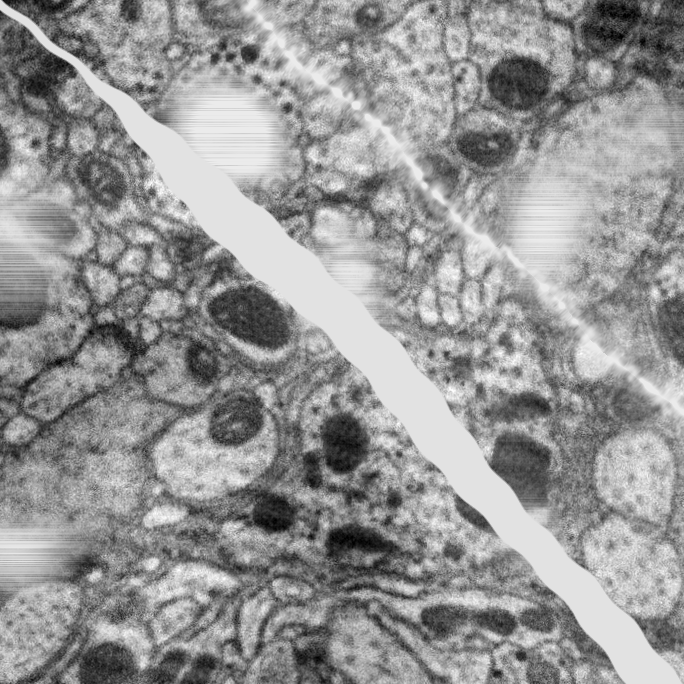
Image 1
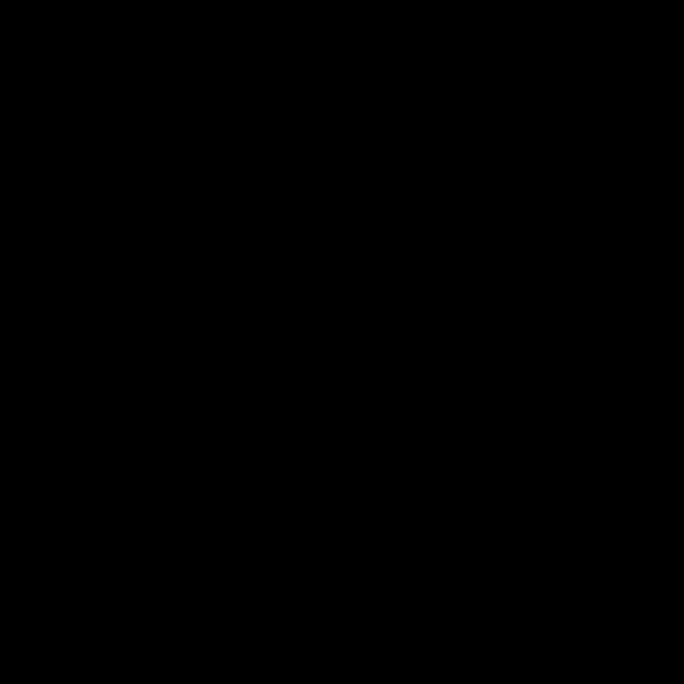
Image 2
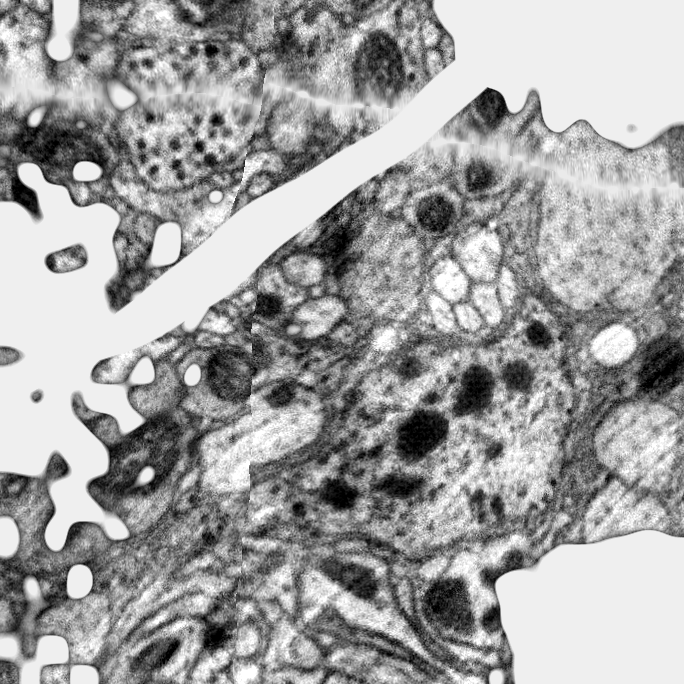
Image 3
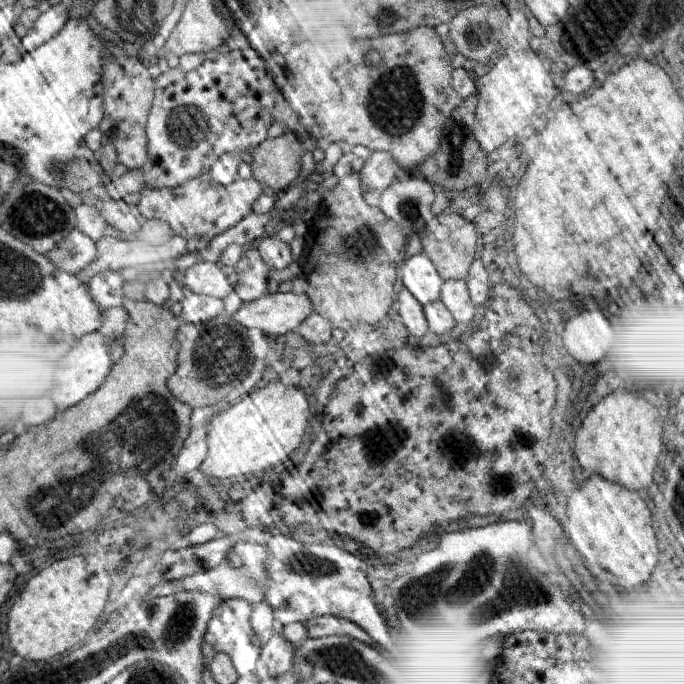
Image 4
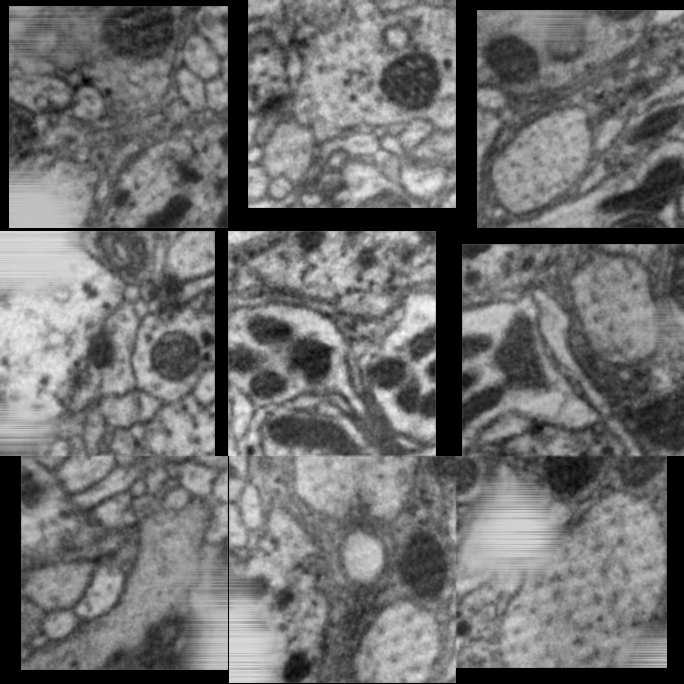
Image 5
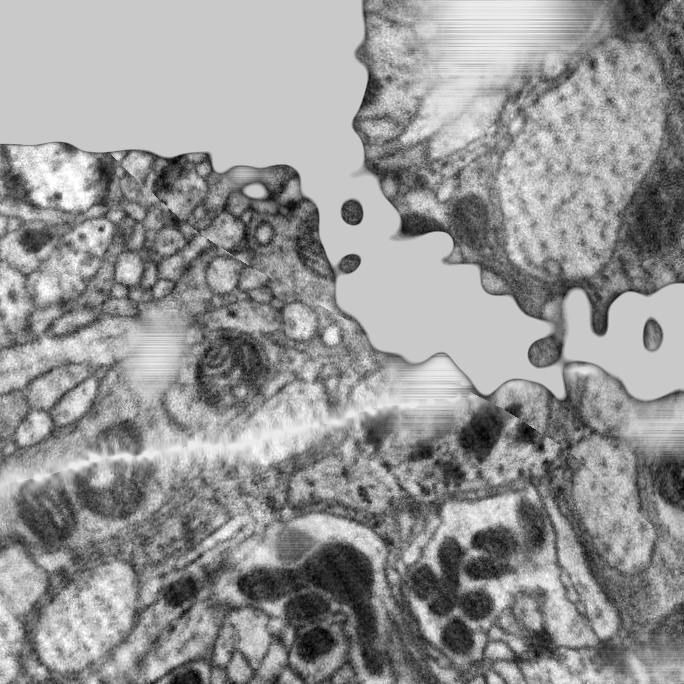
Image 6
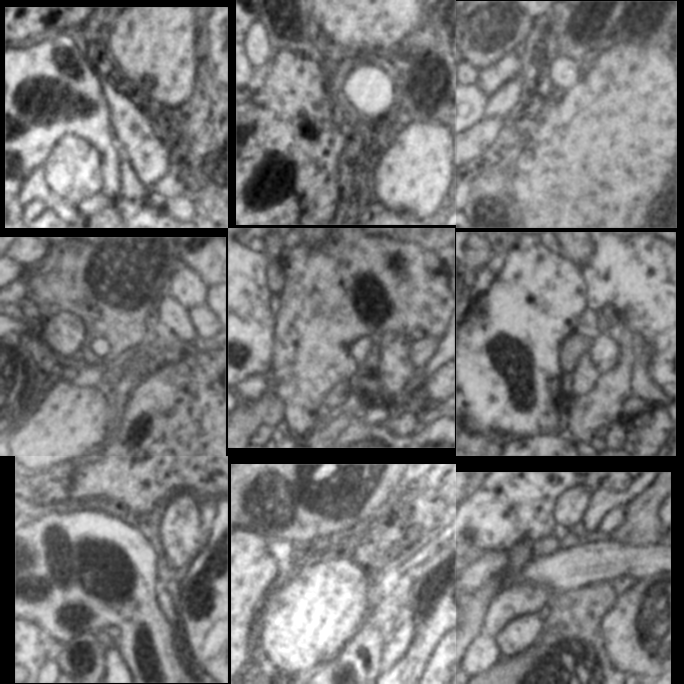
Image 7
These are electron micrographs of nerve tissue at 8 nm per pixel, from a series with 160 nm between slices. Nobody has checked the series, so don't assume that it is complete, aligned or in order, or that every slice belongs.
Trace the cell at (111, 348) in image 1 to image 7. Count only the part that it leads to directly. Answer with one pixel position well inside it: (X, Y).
(516, 638)

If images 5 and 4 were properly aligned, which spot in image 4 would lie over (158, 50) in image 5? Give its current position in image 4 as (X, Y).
(378, 272)

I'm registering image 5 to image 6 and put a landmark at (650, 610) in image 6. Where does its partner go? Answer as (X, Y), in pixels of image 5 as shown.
(652, 390)

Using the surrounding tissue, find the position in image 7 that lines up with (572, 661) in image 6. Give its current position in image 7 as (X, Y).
(115, 209)

